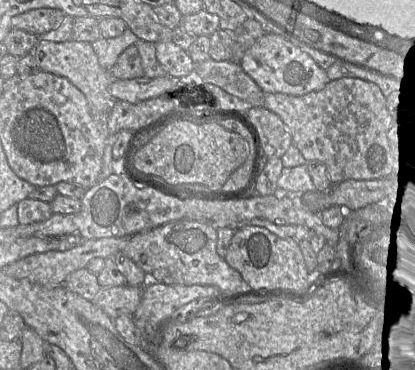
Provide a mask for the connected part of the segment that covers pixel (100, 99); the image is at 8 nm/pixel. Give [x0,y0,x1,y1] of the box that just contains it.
[33,40,116,128]

